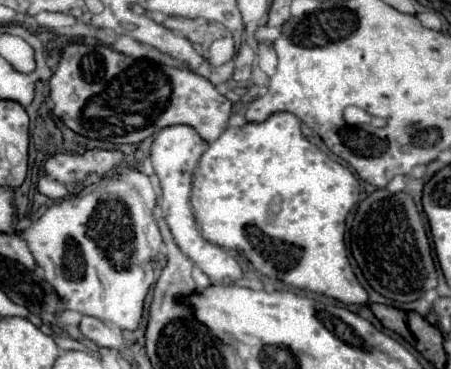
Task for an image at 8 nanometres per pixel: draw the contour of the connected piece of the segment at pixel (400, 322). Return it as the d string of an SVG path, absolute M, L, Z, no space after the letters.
M369 305L369 307L371 307L371 311L373 311L373 315L381 321L383 327L399 333L399 335L401 335L405 341L409 341L411 345L417 343L415 335L411 333L411 329L409 329L409 325L407 325L407 315L405 315L405 311L399 311L399 309L395 309L395 307L387 307L387 305Z

